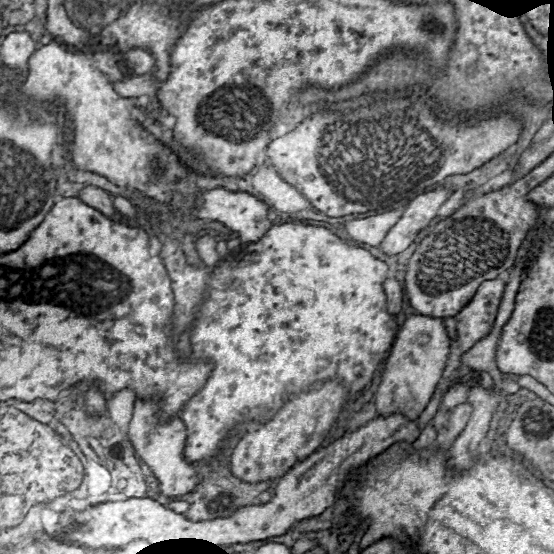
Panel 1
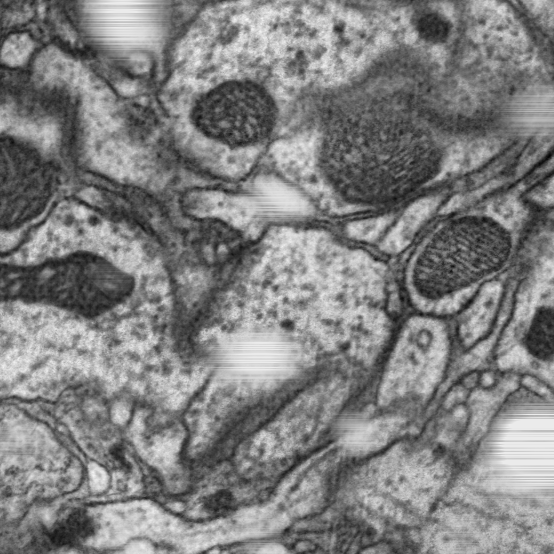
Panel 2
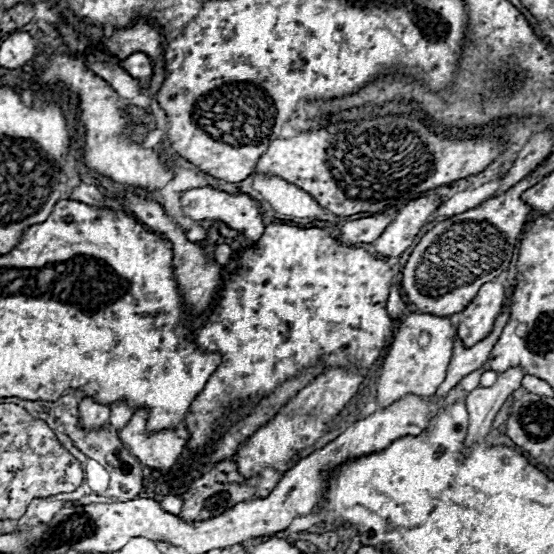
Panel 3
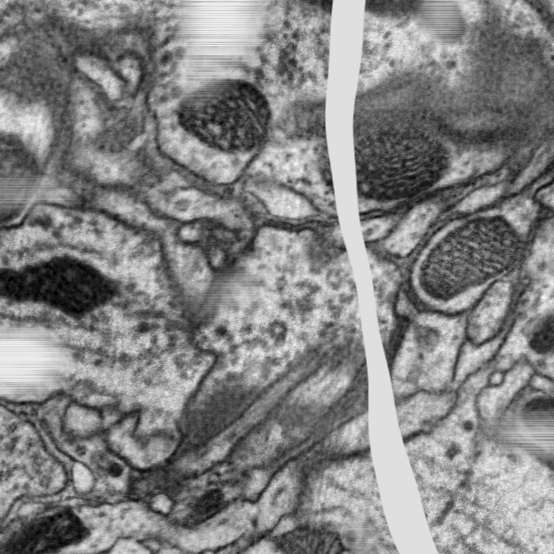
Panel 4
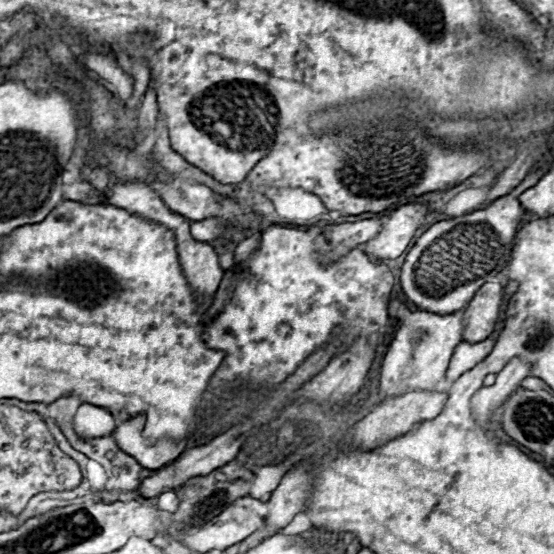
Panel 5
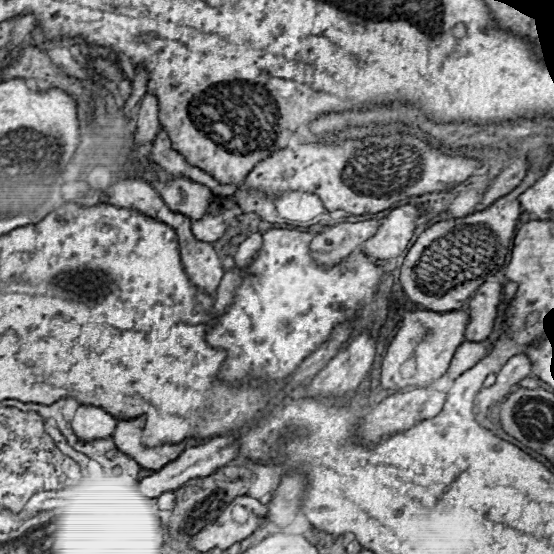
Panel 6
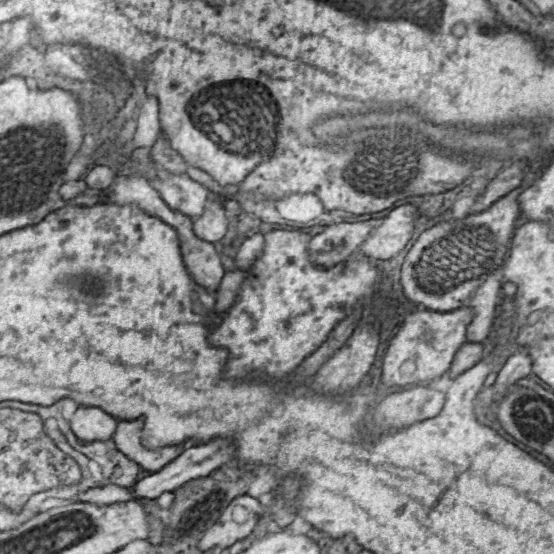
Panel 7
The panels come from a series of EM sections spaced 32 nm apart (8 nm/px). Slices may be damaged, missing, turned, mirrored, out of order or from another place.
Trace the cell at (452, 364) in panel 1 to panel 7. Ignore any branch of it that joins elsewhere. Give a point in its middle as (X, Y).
(486, 296)

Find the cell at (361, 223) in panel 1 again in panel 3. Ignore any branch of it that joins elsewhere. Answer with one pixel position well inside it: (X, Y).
(368, 230)

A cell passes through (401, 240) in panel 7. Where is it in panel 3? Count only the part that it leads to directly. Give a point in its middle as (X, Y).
(392, 243)

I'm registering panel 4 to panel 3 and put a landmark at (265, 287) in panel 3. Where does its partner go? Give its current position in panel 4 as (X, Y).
(259, 288)

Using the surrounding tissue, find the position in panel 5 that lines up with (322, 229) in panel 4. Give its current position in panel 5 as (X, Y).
(330, 228)

